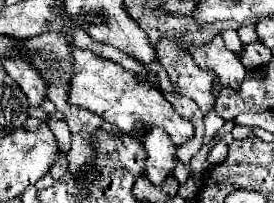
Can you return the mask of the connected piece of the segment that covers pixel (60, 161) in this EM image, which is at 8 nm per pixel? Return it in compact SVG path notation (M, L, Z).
M60 153L58 158L56 159L56 164L54 164L54 168L50 169L50 173L52 177L56 180L62 180L62 176L68 170L68 162L66 160L66 156L63 153Z

